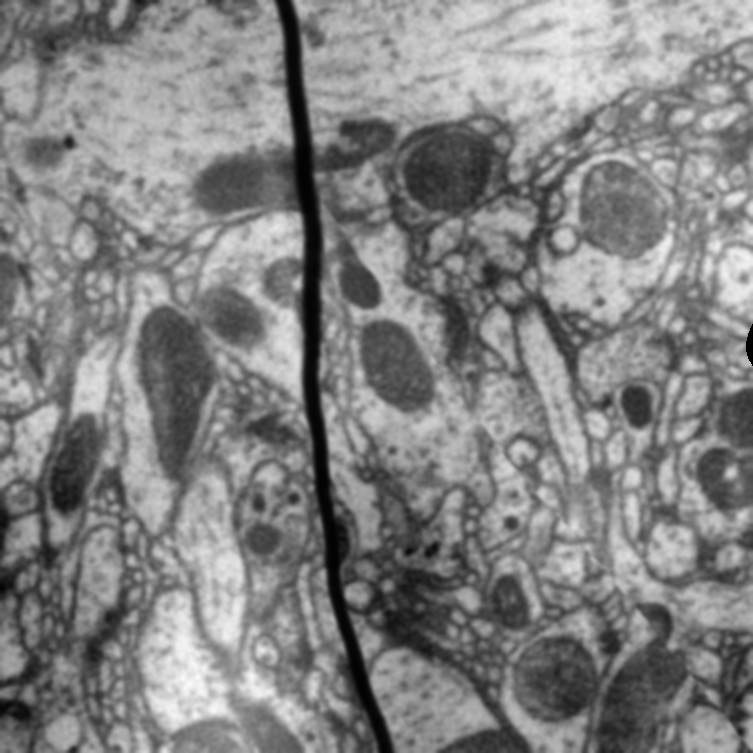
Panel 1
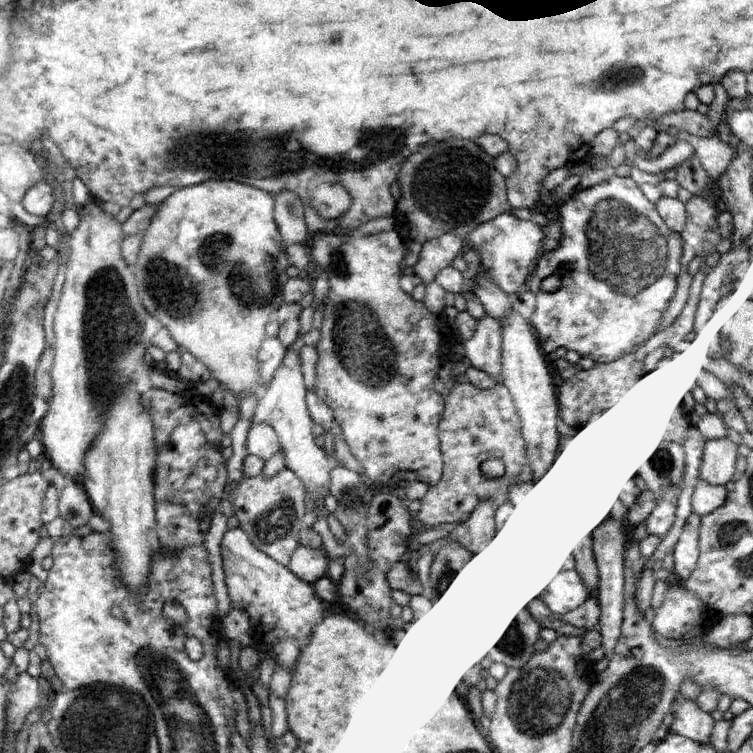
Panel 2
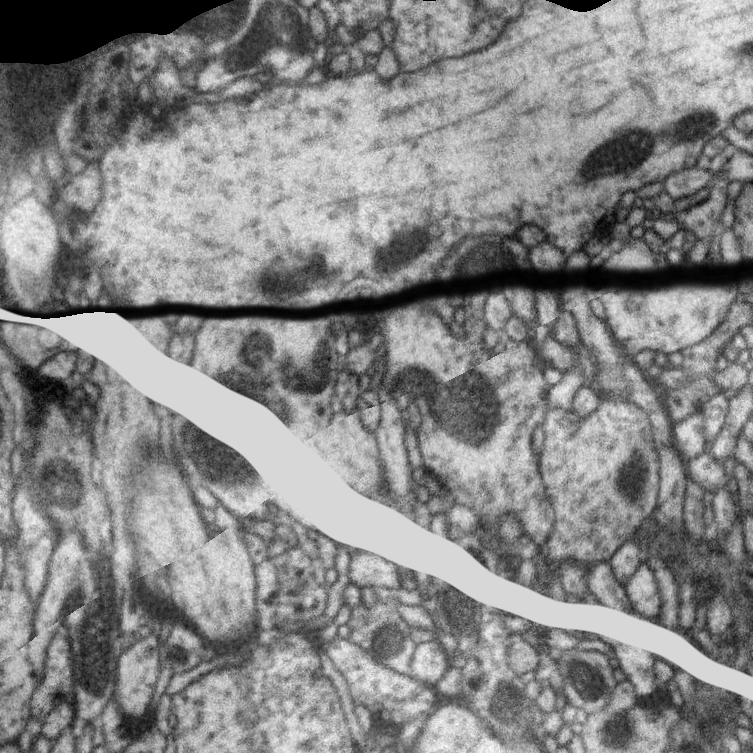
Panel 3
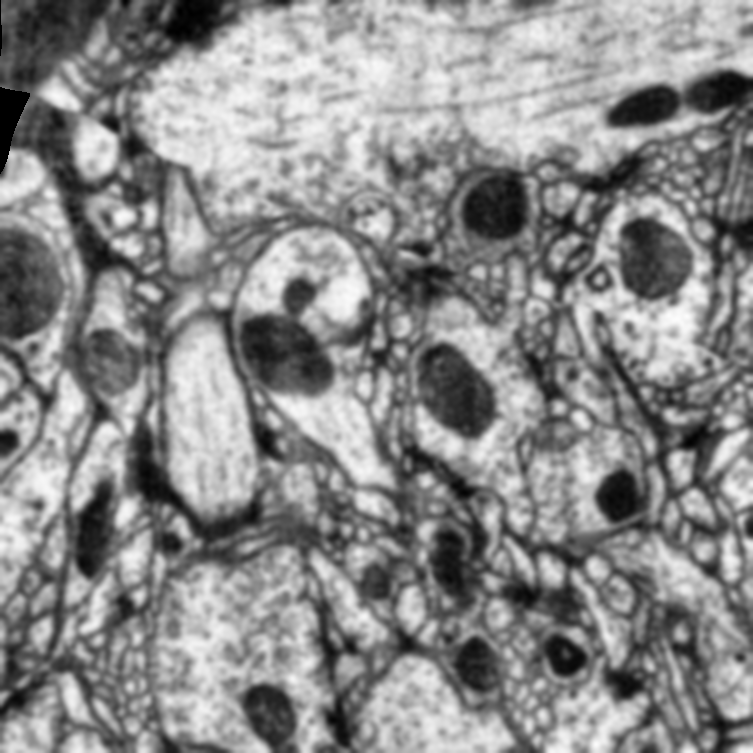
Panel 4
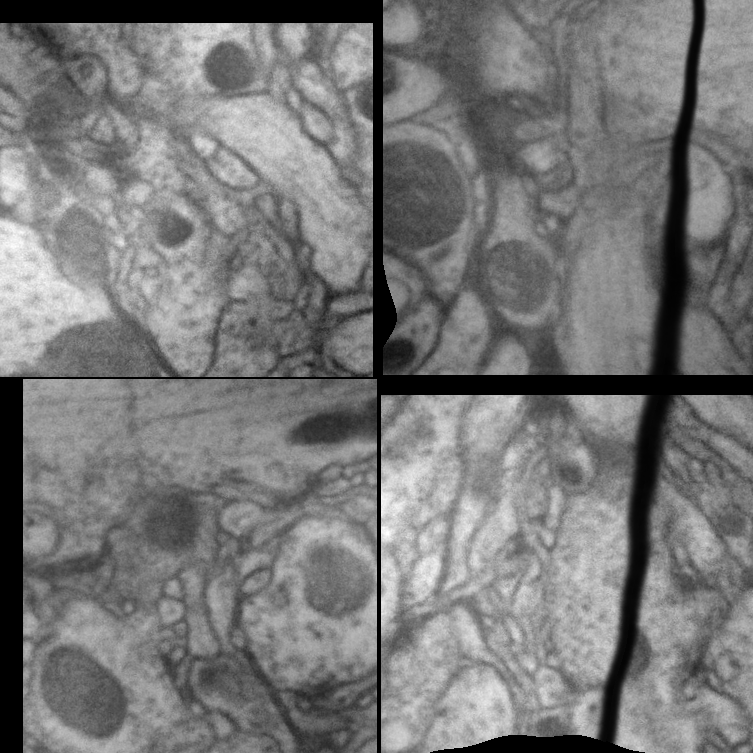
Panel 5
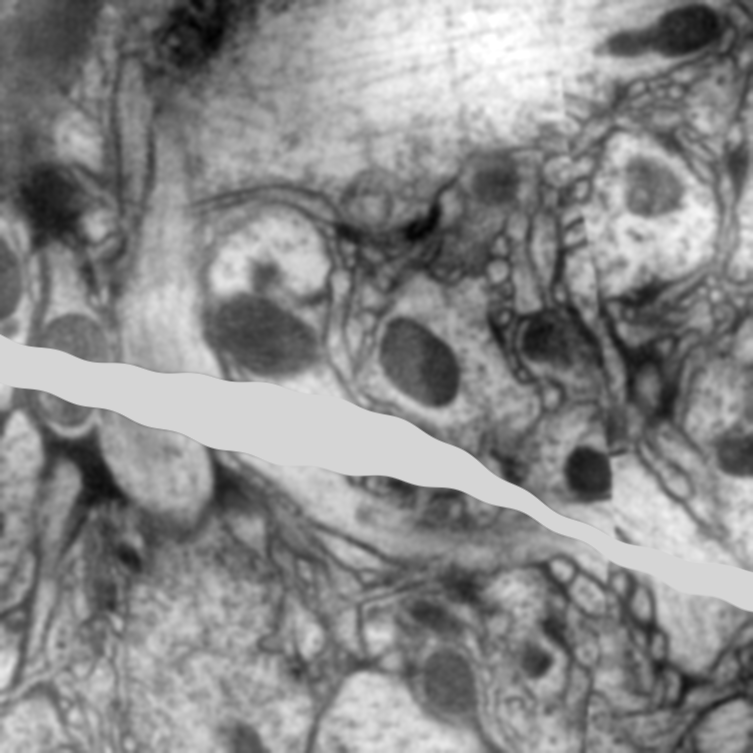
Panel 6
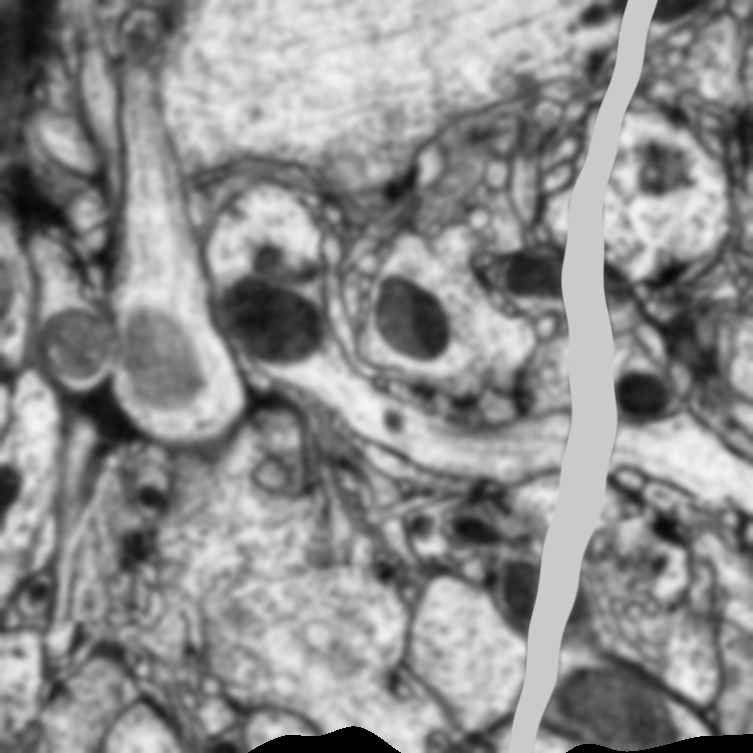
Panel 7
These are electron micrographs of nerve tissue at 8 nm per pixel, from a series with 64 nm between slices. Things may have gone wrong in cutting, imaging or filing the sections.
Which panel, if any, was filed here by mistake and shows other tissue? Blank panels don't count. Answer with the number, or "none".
none

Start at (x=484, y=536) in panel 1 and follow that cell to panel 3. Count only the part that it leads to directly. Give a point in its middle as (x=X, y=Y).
(x=604, y=476)

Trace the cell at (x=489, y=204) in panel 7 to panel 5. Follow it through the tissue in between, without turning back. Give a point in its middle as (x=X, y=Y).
(x=202, y=644)

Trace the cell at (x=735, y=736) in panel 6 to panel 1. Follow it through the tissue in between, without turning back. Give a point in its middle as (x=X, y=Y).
(x=709, y=740)

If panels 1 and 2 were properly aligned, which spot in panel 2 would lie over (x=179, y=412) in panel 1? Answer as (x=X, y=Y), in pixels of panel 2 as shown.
(x=107, y=371)

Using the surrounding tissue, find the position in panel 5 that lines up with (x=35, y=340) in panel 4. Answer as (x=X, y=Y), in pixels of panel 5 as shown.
(x=434, y=252)

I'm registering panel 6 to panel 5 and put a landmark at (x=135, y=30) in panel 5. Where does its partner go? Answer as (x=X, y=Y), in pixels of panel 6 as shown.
(x=496, y=434)

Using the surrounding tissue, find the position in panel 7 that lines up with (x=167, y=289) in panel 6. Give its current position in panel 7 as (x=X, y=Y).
(x=163, y=277)

